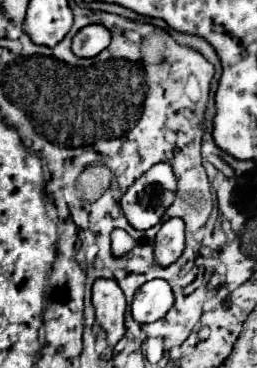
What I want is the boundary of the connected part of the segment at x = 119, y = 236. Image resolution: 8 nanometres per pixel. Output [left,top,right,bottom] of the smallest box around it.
[111,229,136,257]

